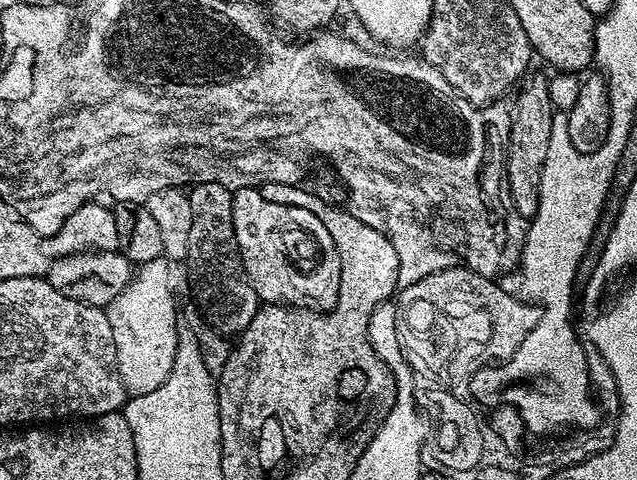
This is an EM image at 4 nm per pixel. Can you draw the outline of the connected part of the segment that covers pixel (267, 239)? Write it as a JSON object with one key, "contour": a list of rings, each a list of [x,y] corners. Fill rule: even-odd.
{"contour":[[[260,187],[238,188],[233,192],[233,229],[235,242],[241,251],[241,261],[258,301],[297,306],[302,302],[309,302],[305,300],[317,300],[316,307],[321,310],[336,306],[341,281],[339,250],[335,250],[335,242],[331,234],[327,234],[327,226],[323,226],[323,222],[319,222],[319,218],[315,218],[311,210],[303,210],[303,206],[283,206],[279,202],[267,202]],[[284,232],[310,232],[314,242],[321,247],[325,269],[313,272],[310,276],[300,272],[289,261],[289,256],[281,245],[281,235]]]}

